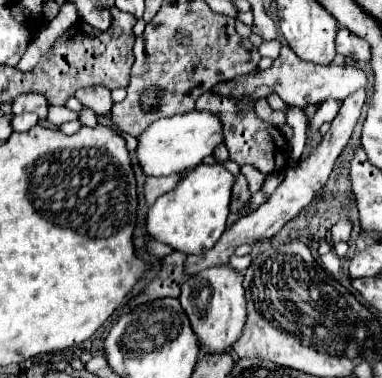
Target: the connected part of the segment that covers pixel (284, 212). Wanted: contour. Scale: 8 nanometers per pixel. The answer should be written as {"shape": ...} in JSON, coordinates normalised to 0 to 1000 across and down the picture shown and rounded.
{"shape":[[[940,235],[924,251],[914,251],[908,262],[898,262],[898,278],[893,278],[882,310],[866,320],[866,341],[846,357],[846,368],[835,373],[835,384],[804,415],[788,415],[767,447],[746,452],[741,479],[730,484],[730,495],[720,500],[720,511],[704,521],[704,532],[694,532],[683,548],[673,548],[652,569],[631,574],[605,606],[594,606],[579,622],[579,638],[568,638],[568,648],[558,659],[547,659],[547,669],[531,669],[526,680],[490,680],[484,717],[495,728],[510,728],[510,722],[521,722],[521,717],[531,717],[542,706],[594,701],[599,680],[610,675],[610,664],[626,648],[657,648],[657,643],[673,643],[683,632],[715,627],[751,585],[762,585],[772,569],[783,569],[788,553],[798,553],[819,532],[819,521],[835,511],[835,500],[856,484],[856,474],[861,474],[861,463],[872,452],[872,437],[877,437],[887,405],[908,384],[908,373],[914,373],[914,362],[924,352],[924,336],[929,336],[929,325],[945,310],[950,272],[955,272],[955,241],[950,235]]]}

